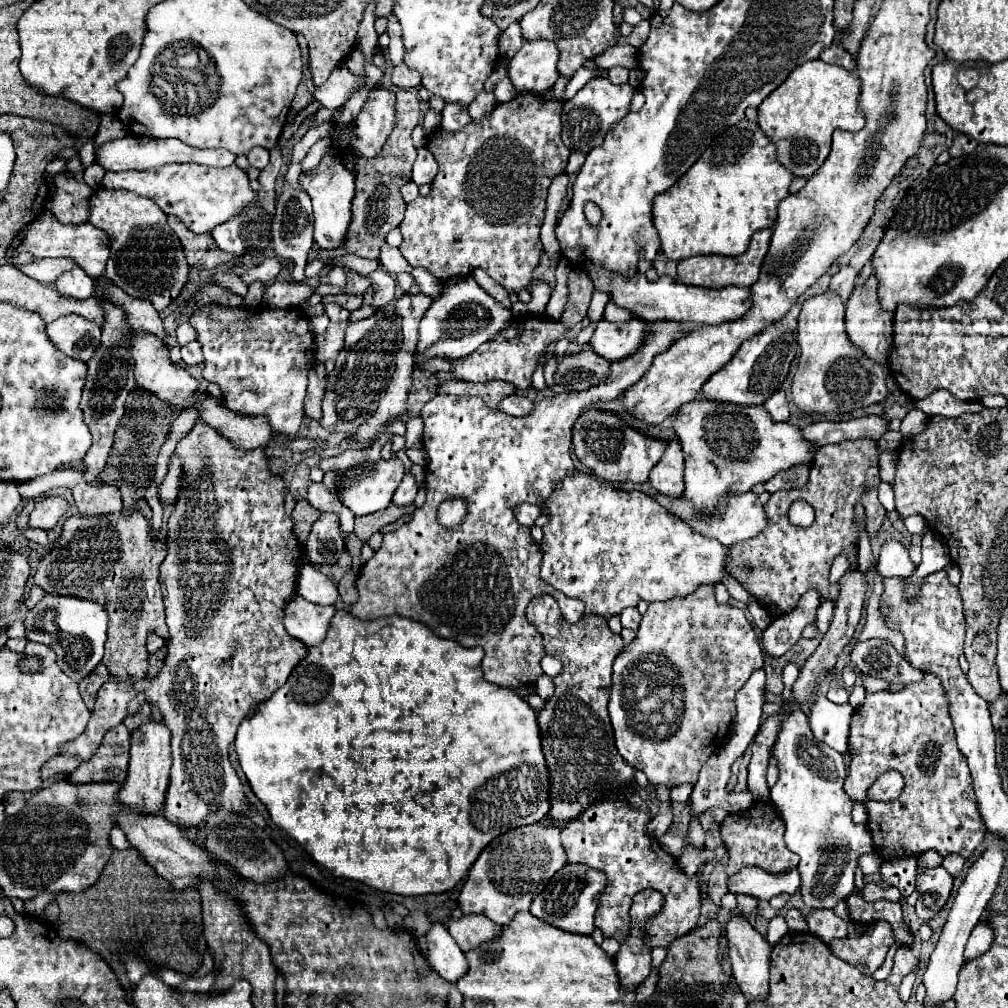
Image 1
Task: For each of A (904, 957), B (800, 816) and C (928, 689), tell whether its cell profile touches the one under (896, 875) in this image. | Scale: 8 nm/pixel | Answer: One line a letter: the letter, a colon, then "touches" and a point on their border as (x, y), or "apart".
A: apart
B: apart
C: touches (899, 857)

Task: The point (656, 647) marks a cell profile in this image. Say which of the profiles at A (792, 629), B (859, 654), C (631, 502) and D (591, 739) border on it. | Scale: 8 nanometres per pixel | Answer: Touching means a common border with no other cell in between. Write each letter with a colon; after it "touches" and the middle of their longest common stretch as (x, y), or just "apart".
A: touches (762, 647)
B: apart
C: touches (684, 595)
D: touches (608, 713)

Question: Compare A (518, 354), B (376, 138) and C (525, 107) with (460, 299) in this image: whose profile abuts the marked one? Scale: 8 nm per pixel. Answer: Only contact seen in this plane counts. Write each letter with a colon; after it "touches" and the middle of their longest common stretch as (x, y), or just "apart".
A: touches (484, 341)
B: apart
C: touches (457, 276)

